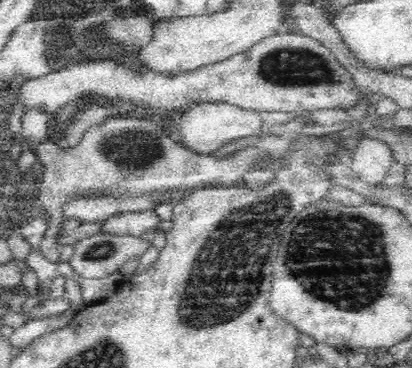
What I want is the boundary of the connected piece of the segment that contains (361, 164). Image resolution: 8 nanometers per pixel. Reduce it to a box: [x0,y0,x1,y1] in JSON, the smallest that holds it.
[351,138,395,185]

